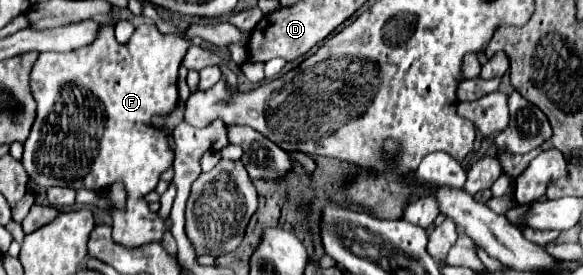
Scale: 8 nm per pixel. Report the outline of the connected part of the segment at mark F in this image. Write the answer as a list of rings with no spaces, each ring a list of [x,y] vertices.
[[[108,17],[104,23],[100,23],[100,35],[90,45],[70,53],[40,53],[32,69],[32,95],[38,103],[38,117],[24,143],[24,169],[42,189],[52,185],[68,185],[72,189],[86,187],[100,191],[118,179],[124,181],[128,201],[124,209],[112,213],[112,237],[128,247],[160,241],[164,229],[170,225],[152,213],[142,197],[156,187],[160,173],[170,169],[174,161],[168,133],[164,129],[154,129],[150,119],[166,119],[170,111],[176,109],[180,101],[176,87],[178,67],[188,47],[190,43],[186,39],[178,35],[164,35],[154,23],[136,27],[132,41],[122,45],[114,37],[114,19]]]

